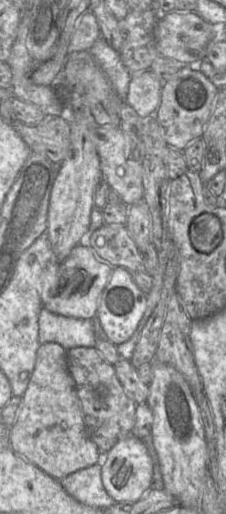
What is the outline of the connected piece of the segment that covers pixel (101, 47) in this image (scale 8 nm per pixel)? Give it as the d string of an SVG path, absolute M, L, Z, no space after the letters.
M103 36L96 40L89 51L108 77L116 94L125 100L133 74L123 65L119 53L108 44Z

